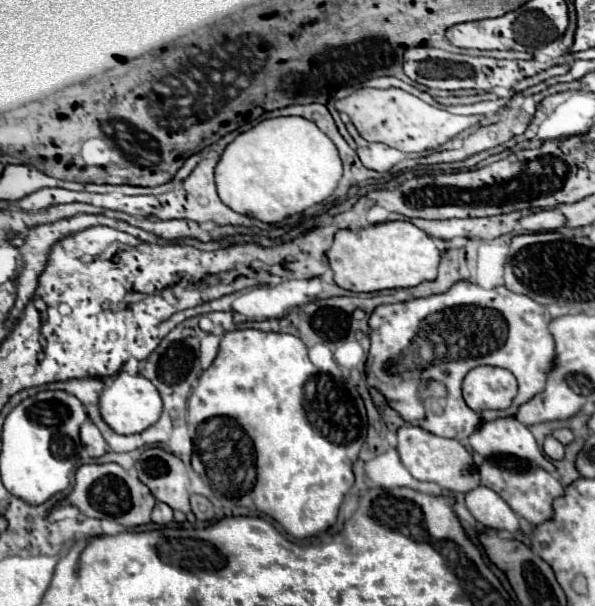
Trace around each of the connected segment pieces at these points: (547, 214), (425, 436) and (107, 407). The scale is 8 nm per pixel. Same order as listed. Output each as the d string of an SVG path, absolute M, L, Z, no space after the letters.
M541 210L535 214L523 216L517 224L529 232L549 232L549 230L561 228L565 224L565 216L559 210Z
M405 424L397 430L397 452L409 474L421 482L435 482L445 490L461 494L479 486L479 474L475 472L475 464L469 452L453 438L441 438L419 426Z
M127 372L117 374L113 384L109 388L105 388L101 398L99 398L101 418L117 434L139 434L139 432L143 432L145 428L149 428L151 424L155 424L159 420L161 410L163 410L163 402L161 402L157 388L147 378L143 378L139 374L137 376L131 376Z

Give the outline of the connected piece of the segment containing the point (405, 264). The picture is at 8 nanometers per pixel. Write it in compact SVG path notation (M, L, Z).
M383 222L373 224L359 230L339 230L331 248L327 250L329 268L333 270L333 280L339 288L351 292L379 292L389 288L409 288L419 282L433 280L437 276L441 250L437 248L437 240L427 236L423 230L415 228L411 222Z

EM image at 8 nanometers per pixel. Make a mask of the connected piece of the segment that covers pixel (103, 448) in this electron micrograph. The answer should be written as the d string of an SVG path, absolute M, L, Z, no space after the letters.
M85 422L81 426L81 444L91 458L99 458L107 452L107 442L103 440L101 432L97 430L97 426L93 422Z

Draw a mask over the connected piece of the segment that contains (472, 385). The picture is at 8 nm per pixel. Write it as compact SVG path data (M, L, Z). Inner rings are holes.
M477 366L463 380L463 398L475 412L484 409L505 410L516 396L516 378L503 368Z

